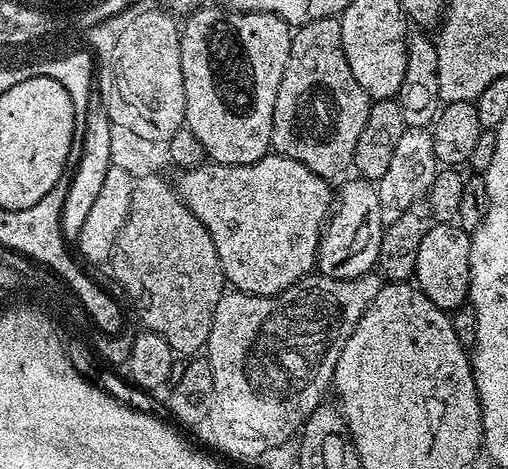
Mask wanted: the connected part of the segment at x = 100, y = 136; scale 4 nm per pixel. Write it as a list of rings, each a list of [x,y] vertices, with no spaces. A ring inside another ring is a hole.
[[[93,90],[88,95],[88,105],[82,113],[82,135],[79,137],[80,157],[78,166],[71,176],[70,190],[66,190],[66,202],[62,202],[62,234],[65,241],[79,241],[82,234],[82,226],[92,207],[92,203],[98,198],[102,185],[106,179],[106,170],[114,163],[112,156],[112,132],[114,125],[112,119],[106,114],[106,106],[102,106],[102,98],[99,91]]]

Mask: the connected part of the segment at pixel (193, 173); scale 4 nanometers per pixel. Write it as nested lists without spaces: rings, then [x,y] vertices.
[[[269,154],[263,156],[258,162],[253,164],[213,164],[211,162],[201,162],[192,168],[185,168],[179,173],[180,181],[175,181],[174,187],[180,193],[180,201],[192,211],[206,226],[210,238],[214,242],[214,250],[218,250],[218,262],[224,271],[224,279],[235,291],[248,292],[252,296],[278,296],[290,286],[294,286],[298,281],[303,280],[316,268],[316,251],[320,245],[320,234],[324,230],[325,223],[330,215],[330,209],[334,204],[333,189],[328,189],[329,181],[323,176],[314,174],[302,162],[294,162],[294,158]]]

